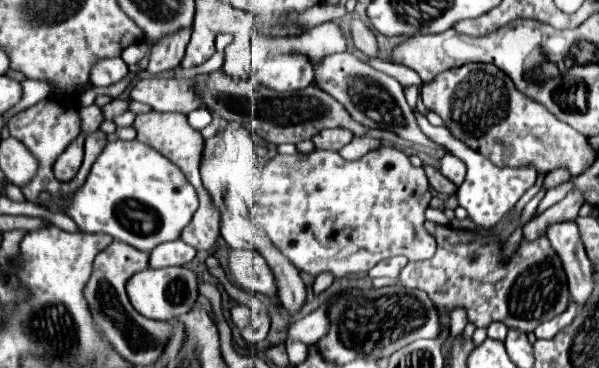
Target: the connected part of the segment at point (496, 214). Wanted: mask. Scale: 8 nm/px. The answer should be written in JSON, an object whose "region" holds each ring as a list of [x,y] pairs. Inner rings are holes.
{"region":[[[414,112],[414,114],[416,114],[416,118],[418,118],[418,124],[420,124],[422,132],[424,132],[432,142],[436,142],[438,146],[450,148],[450,152],[452,152],[454,156],[458,156],[458,158],[466,164],[468,172],[466,172],[464,184],[458,188],[458,202],[460,202],[462,208],[466,208],[468,218],[470,218],[472,224],[474,224],[474,230],[478,230],[478,232],[490,232],[490,230],[504,218],[504,214],[508,214],[508,212],[514,208],[514,204],[520,200],[520,196],[522,196],[528,188],[532,188],[532,186],[536,184],[538,174],[536,174],[536,170],[534,170],[532,166],[530,166],[530,168],[496,168],[496,166],[494,166],[488,158],[484,158],[480,152],[476,152],[476,150],[472,150],[470,146],[466,146],[464,142],[456,140],[444,126],[442,126],[442,128],[434,128],[434,126],[430,126],[430,122],[426,120],[426,116],[422,116],[420,112]]]}

